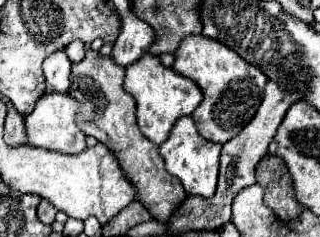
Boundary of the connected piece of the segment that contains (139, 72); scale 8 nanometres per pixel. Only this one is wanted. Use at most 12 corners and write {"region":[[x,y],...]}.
{"region":[[150,53],[126,67],[142,133],[156,145],[202,89]]}

